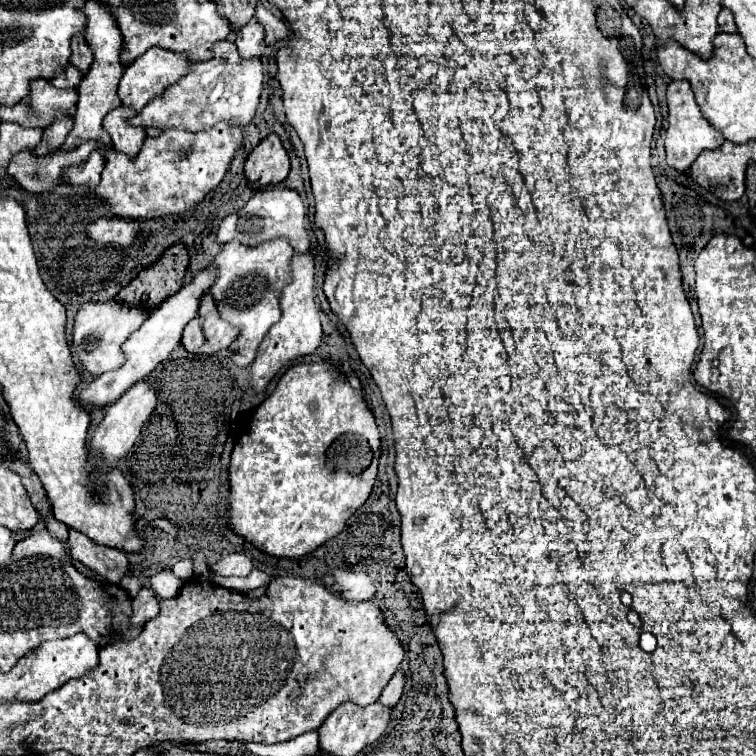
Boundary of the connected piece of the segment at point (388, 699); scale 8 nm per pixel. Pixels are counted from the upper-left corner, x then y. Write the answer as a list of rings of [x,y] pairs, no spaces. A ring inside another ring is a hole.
[[[398,670],[398,672],[390,678],[390,682],[386,684],[386,688],[382,690],[380,702],[382,702],[384,706],[396,706],[398,700],[400,700],[400,696],[402,696],[402,692],[404,692],[404,672]]]

